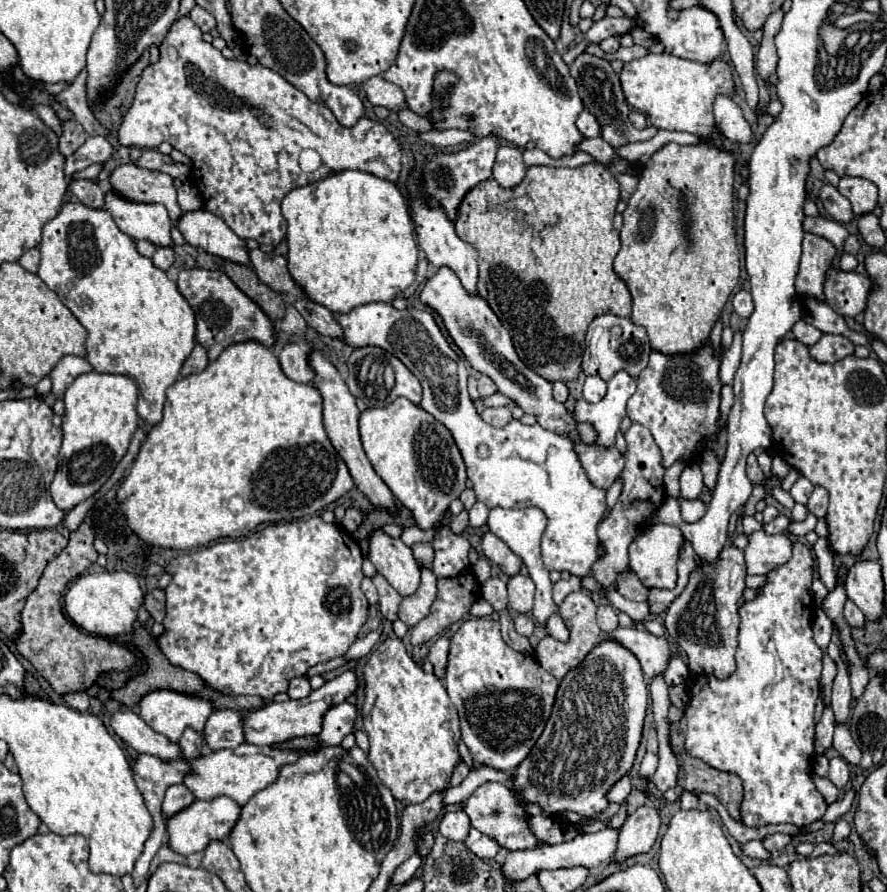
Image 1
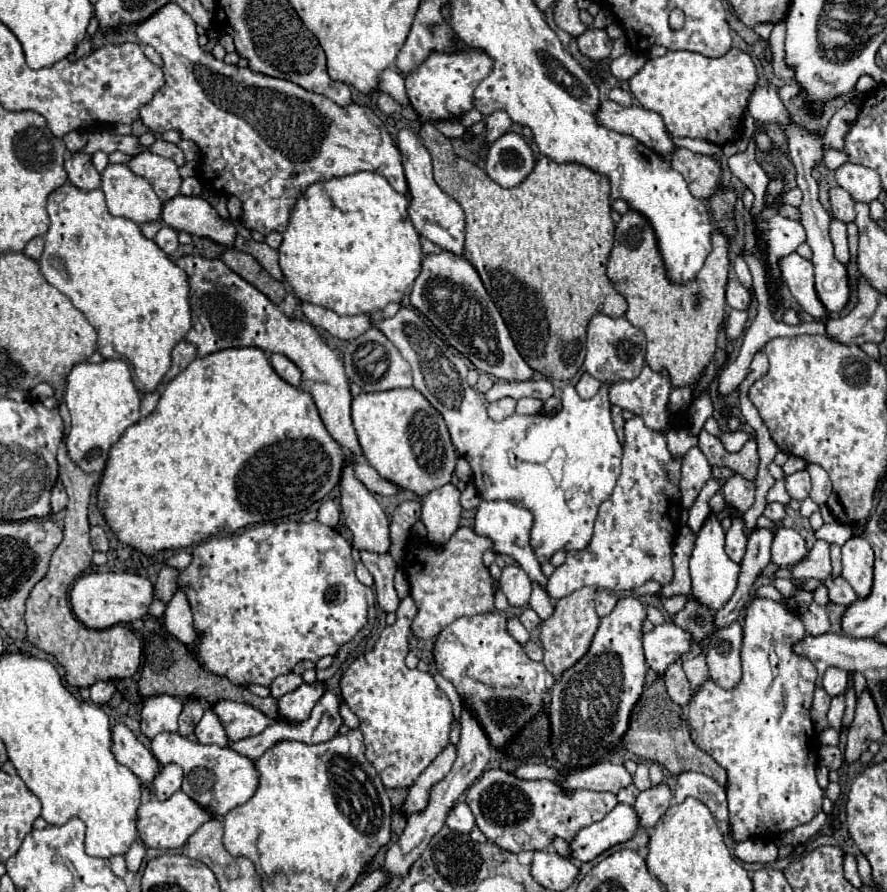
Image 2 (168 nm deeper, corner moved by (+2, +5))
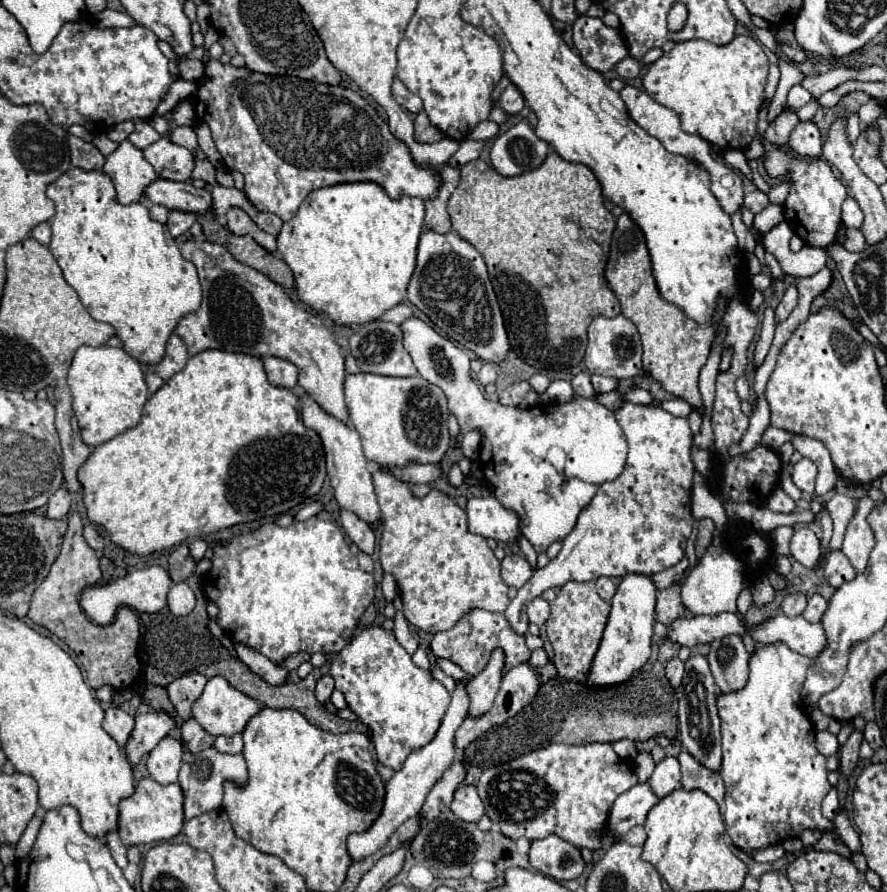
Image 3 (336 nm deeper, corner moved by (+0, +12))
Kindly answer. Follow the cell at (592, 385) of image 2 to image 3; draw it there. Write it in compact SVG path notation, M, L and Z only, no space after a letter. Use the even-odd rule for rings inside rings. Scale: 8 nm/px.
M583 371L583 373L575 375L573 381L571 381L571 385L573 385L575 395L579 395L579 397L593 397L595 395L593 385L589 383L589 371Z

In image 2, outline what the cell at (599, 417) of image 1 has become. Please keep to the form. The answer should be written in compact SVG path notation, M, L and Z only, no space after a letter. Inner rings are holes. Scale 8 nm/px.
M401 308L391 318L371 314L369 320L371 326L379 328L389 338L389 342L401 352L401 356L411 364L413 388L419 390L435 410L441 412L449 428L453 446L457 448L457 454L465 458L473 470L473 484L479 496L483 500L509 500L533 512L535 524L531 528L531 548L537 560L545 564L559 550L565 552L585 550L591 542L595 514L601 502L605 502L611 496L611 490L615 488L621 470L619 464L621 464L623 448L617 442L617 432L611 418L611 400L609 400L609 388L613 386L613 382L603 382L601 390L589 400L583 400L573 386L565 386L561 396L563 408L557 414L533 414L533 416L513 414L503 422L493 422L487 416L487 408L479 392L467 384L469 368L465 366L463 356L459 356L455 348L451 348L447 342L437 338L437 334L419 318L415 308Z

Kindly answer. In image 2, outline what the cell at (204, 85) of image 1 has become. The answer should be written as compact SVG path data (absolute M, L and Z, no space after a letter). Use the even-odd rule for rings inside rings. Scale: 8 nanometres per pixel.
M169 2L167 6L163 6L163 10L159 10L159 14L153 14L151 18L147 18L147 22L141 22L139 26L135 26L135 34L139 38L139 42L143 44L149 44L157 50L157 54L163 58L163 74L165 74L165 84L163 88L159 88L151 102L143 104L139 108L139 118L143 122L143 126L147 130L151 130L153 134L163 134L167 130L177 130L181 134L181 138L185 140L193 140L199 150L201 150L201 182L203 186L215 190L215 192L225 192L225 194L231 194L231 196L237 196L243 204L243 214L241 214L241 222L247 230L257 230L261 234L271 234L271 232L283 232L287 228L287 218L289 218L289 210L291 206L295 204L295 198L299 194L303 194L303 190L319 180L327 180L327 178L337 178L337 176L343 176L343 174L355 174L359 170L369 170L369 172L377 172L381 174L383 178L387 178L387 182L399 192L399 194L407 194L407 182L405 182L405 174L403 174L403 166L401 166L401 154L393 142L393 138L389 136L385 124L377 118L377 114L367 108L367 106L357 106L357 104L349 104L349 106L337 106L335 102L331 102L329 98L321 96L321 94L315 94L315 92L309 92L289 80L281 80L281 78L273 78L273 76L267 76L267 74L261 74L261 72L253 72L251 68L239 68L239 66L231 66L231 64L225 64L223 60L217 60L211 52L207 52L203 46L199 46L197 42L197 30L195 30L195 22L193 18L183 12L175 2Z

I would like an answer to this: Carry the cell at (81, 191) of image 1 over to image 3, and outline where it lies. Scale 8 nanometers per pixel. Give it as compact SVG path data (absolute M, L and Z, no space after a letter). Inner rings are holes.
M69 135L69 151L71 151L71 163L85 171L101 169L105 163L105 157L93 143L83 141L75 135Z

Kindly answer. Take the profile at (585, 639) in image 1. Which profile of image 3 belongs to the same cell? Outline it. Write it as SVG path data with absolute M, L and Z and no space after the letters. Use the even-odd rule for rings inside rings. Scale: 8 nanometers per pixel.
M569 581L561 587L557 597L551 601L551 615L545 623L547 637L553 643L553 665L561 677L583 679L589 673L597 647L601 643L607 619L611 613L611 603L601 599L595 591L595 583L577 583Z

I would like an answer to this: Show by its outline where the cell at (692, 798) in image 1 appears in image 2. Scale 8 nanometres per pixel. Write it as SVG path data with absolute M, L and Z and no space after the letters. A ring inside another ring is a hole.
M683 772L683 774L677 778L675 802L683 802L683 800L689 798L689 796L701 800L701 802L713 812L713 816L715 816L717 820L729 824L729 810L727 810L727 796L725 796L725 790L723 790L713 778L709 778L709 776L705 776L705 774L699 774L699 772Z

